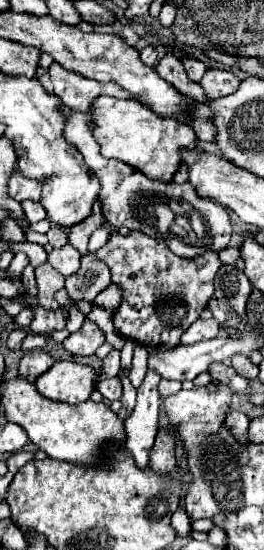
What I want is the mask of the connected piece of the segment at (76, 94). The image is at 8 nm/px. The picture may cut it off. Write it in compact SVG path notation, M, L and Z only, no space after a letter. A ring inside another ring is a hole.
M53 63L49 69L51 81L55 85L55 95L73 111L91 111L93 101L101 95L113 95L119 99L135 99L133 95L127 95L119 85L113 83L97 83L93 79L81 77L79 73L69 73L67 69L61 69L61 65Z

